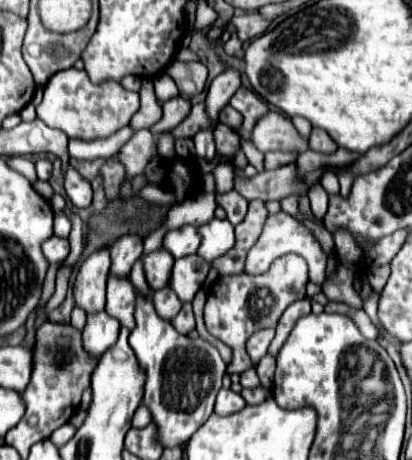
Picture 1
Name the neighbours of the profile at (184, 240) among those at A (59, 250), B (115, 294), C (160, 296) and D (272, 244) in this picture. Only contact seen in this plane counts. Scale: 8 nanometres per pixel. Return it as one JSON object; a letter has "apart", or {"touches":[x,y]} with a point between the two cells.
{"A":"apart","B":"apart","C":"apart","D":"apart"}

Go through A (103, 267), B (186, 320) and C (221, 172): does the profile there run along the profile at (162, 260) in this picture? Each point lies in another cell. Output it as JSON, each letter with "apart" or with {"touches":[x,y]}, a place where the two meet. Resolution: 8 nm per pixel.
{"A":"apart","B":"apart","C":"apart"}

